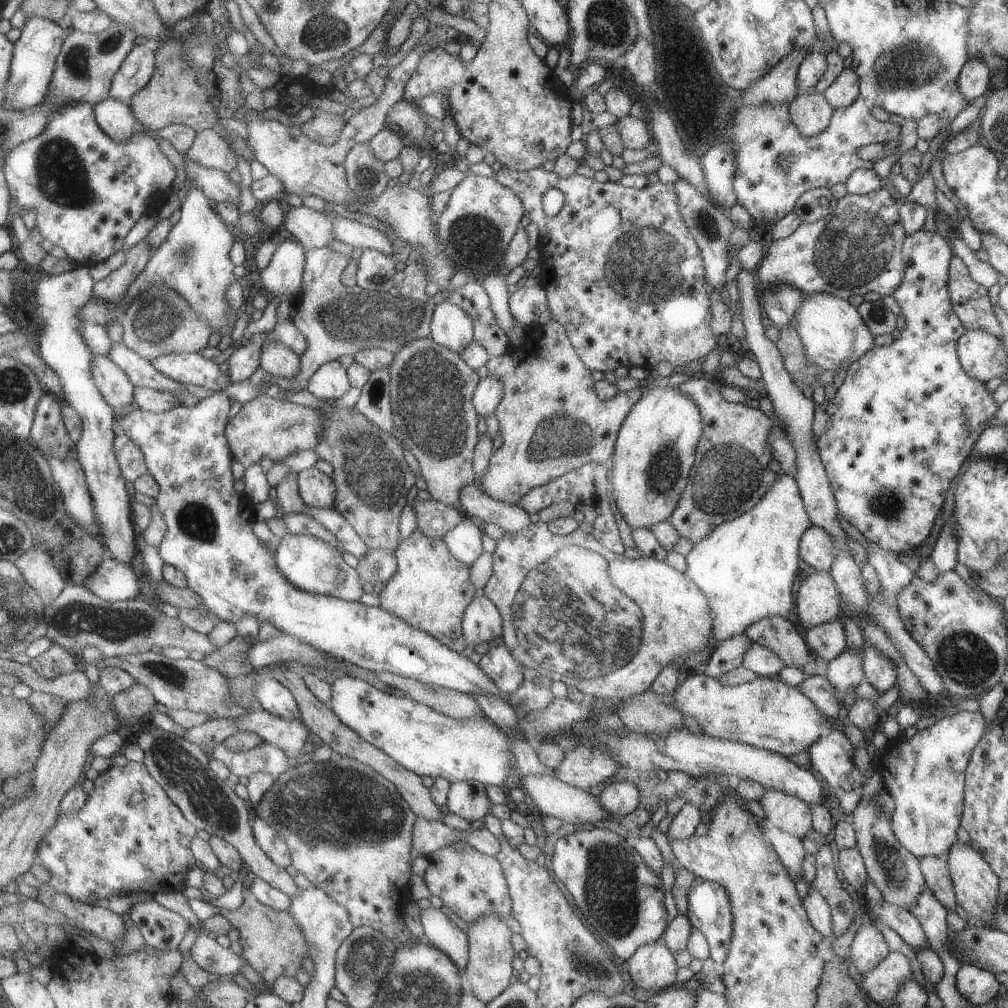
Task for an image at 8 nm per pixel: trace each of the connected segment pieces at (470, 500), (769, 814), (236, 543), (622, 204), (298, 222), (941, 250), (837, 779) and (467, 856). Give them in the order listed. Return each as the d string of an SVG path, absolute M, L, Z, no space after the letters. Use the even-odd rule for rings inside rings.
M476 482L461 490L461 509L483 524L497 524L504 532L519 534L531 524L529 516L517 505L499 502L484 492Z
M763 788L761 800L757 800L765 819L777 828L793 834L796 838L802 839L812 829L811 812L803 800L797 796Z
M219 392L203 399L200 404L193 407L182 405L163 413L151 413L150 411L142 410L139 407L134 412L125 414L125 416L116 416L117 424L122 428L126 436L129 436L129 438L131 438L131 440L133 440L133 442L143 450L150 474L157 480L160 487L160 494L159 498L156 499L156 505L161 508L161 512L163 512L163 516L165 516L165 520L167 520L168 525L167 534L165 534L165 537L161 542L161 557L166 564L175 566L175 568L181 570L185 576L187 576L189 587L192 590L195 590L195 592L205 600L205 604L207 604L211 610L215 610L215 614L217 614L216 619L237 625L237 622L239 622L239 620L243 620L245 616L257 616L257 618L259 618L259 625L265 624L265 622L273 622L275 627L278 630L281 630L281 632L287 632L288 634L291 634L291 636L299 638L299 640L305 640L307 644L317 646L319 650L323 650L323 652L327 652L330 656L341 659L347 664L362 667L363 669L372 671L376 674L379 672L393 672L393 674L405 676L405 678L419 680L419 682L423 684L441 686L471 695L485 692L485 694L495 694L495 696L499 696L499 698L504 698L503 694L497 690L497 684L487 676L479 663L475 664L471 658L463 656L463 654L452 650L447 644L443 644L443 642L438 640L435 636L431 636L431 634L423 632L423 630L420 630L419 628L413 628L413 624L410 624L407 620L403 620L403 618L400 618L399 616L395 616L393 612L387 612L387 610L382 608L380 605L377 607L367 606L359 601L347 601L333 596L317 596L311 594L311 592L305 592L305 590L301 590L301 588L295 588L295 584L291 584L291 582L283 576L283 572L281 572L277 566L276 554L273 554L273 552L267 548L267 543L262 543L262 541L255 536L255 532L253 532L253 524L251 524L251 522L254 521L245 520L245 522L243 522L243 518L247 518L247 508L249 508L249 506L247 506L247 500L243 498L243 490L235 480L235 476L233 476L233 470L231 470L231 464L235 461L235 457L232 454L232 449L230 448L230 443L226 434L226 428L229 424L227 422L227 420L229 420L227 416L229 416L229 410L231 410L232 403L232 399L229 398L227 394Z
M500 166L497 172L494 172L493 177L512 190L513 193L523 202L524 215L533 222L539 230L538 247L541 256L538 259L540 267L537 271L538 283L545 290L545 295L548 302L549 313L552 320L561 324L565 330L567 340L569 340L573 350L581 363L589 371L599 371L607 376L613 372L618 366L624 366L627 369L632 367L640 367L641 369L651 369L659 362L668 362L673 368L689 364L693 360L705 357L713 346L719 342L717 336L713 336L711 332L711 312L709 312L709 294L708 286L704 278L704 265L701 254L697 249L695 240L691 238L691 234L687 232L687 228L681 220L679 208L677 208L677 196L673 184L647 184L644 188L635 189L632 187L623 187L616 182L606 181L599 183L593 178L584 178L573 174L569 177L560 178L553 172L546 172L543 168L531 168L530 170L513 171L505 166ZM547 188L557 188L563 196L565 202L561 206L561 210L553 217L547 217L543 214L541 206L541 196Z
M306 205L299 206L286 206L285 214L285 229L289 231L300 244L303 244L303 247L307 249L311 248L323 248L323 246L329 246L333 240L335 240L335 234L333 234L333 220L329 214L325 212L317 212L311 208L308 208Z
M921 228L917 232L905 236L901 246L901 256L903 258L903 277L892 296L901 308L900 315L904 318L905 327L899 332L899 338L893 340L890 345L874 345L845 370L843 382L835 391L833 398L821 403L821 406L825 407L824 412L828 416L828 421L824 433L815 437L816 450L824 465L824 472L829 480L838 515L843 520L847 520L867 541L895 554L900 552L905 554L916 549L922 546L924 540L929 537L934 520L943 508L942 504L950 482L959 473L961 462L973 449L973 444L975 444L979 434L987 428L987 422L995 420L995 410L999 408L999 405L994 403L992 393L987 391L985 384L965 374L956 354L957 338L961 337L965 329L959 322L959 318L955 316L949 301L948 265L953 256L950 241L935 234L935 232L927 232Z
M831 730L825 736L821 736L819 740L815 740L809 748L809 762L811 768L827 783L831 788L831 794L837 798L839 807L847 816L856 808L858 801L861 797L861 789L863 783L866 781L861 776L860 771L855 767L853 760L853 748L845 736L837 730Z
M456 841L454 844L449 844L447 848L435 852L429 858L425 880L427 880L431 893L441 899L445 907L448 907L468 924L479 922L481 918L485 918L489 914L491 916L497 914L499 920L503 920L505 924L509 924L509 928L513 928L513 934L520 934L519 923L510 915L512 914L512 904L496 856L487 856L470 843Z

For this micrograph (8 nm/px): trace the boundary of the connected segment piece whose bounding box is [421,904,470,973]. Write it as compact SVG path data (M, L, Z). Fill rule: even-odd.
M424 904L421 922L426 931L427 941L441 948L447 956L451 956L457 968L461 968L461 973L466 973L470 956L468 932L463 932L453 921L439 908Z

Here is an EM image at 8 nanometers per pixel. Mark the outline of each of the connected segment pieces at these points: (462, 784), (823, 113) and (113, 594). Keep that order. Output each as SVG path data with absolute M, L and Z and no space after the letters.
M473 780L453 782L448 795L448 810L469 823L483 821L492 813L493 806L485 788L483 782Z
M821 93L795 96L788 104L788 119L805 138L819 136L830 123L833 109Z
M107 556L96 574L88 580L87 587L100 598L116 602L140 597L139 583L131 564Z

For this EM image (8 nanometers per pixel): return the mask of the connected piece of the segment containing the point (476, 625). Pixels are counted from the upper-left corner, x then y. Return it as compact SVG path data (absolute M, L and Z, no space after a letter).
M487 594L473 600L463 620L466 642L473 648L482 642L493 644L495 638L501 636L502 619L497 606L487 598Z

